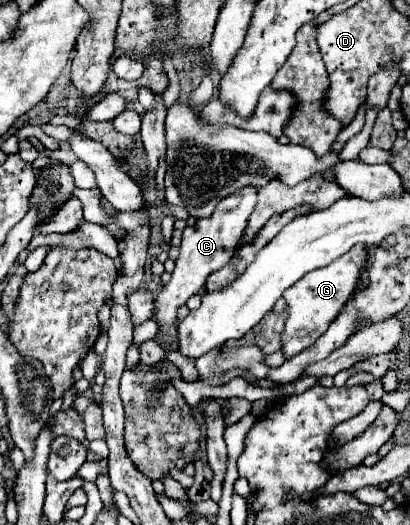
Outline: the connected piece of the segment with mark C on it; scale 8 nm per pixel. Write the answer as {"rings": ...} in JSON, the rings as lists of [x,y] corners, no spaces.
{"rings":[[[247,185],[239,191],[223,197],[217,203],[211,217],[197,219],[197,223],[193,227],[183,229],[183,241],[181,241],[181,249],[179,249],[179,257],[177,257],[177,265],[171,275],[171,281],[155,297],[155,319],[161,327],[161,339],[163,339],[161,345],[165,351],[173,351],[177,347],[177,309],[181,305],[185,305],[189,297],[201,293],[201,289],[205,287],[205,281],[211,273],[219,271],[221,267],[225,267],[231,261],[237,247],[241,245],[241,239],[243,239],[245,227],[247,227],[247,219],[253,213],[255,205],[257,205],[257,187]]]}

